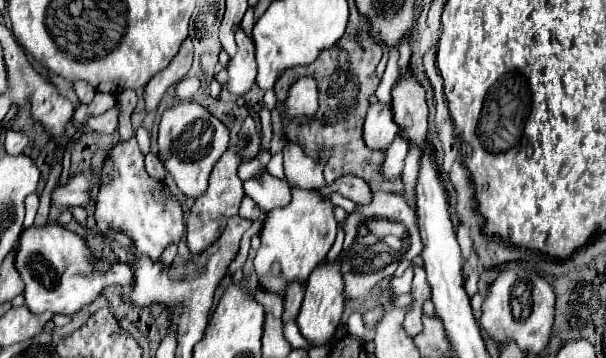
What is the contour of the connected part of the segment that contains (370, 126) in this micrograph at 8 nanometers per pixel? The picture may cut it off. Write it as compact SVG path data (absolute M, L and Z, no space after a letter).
M374 102L368 108L364 120L364 142L374 150L386 150L398 134L398 124L394 120L392 108L388 104Z

